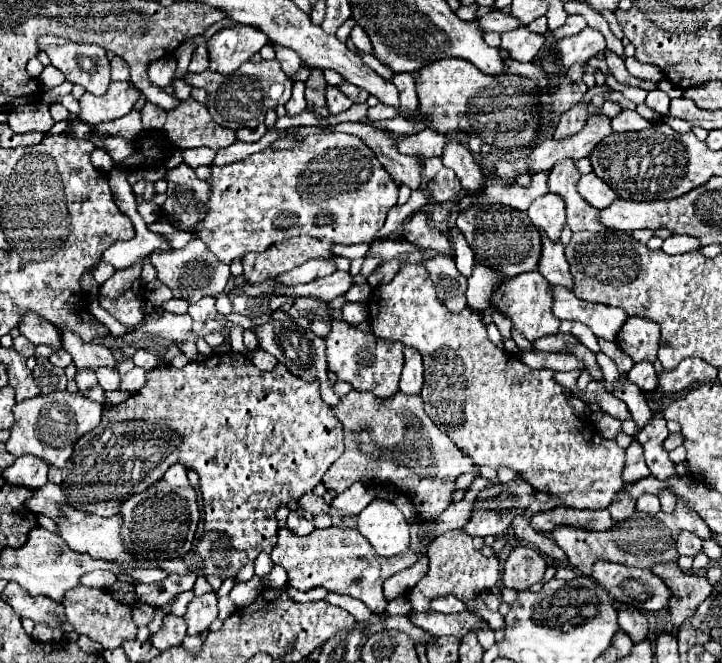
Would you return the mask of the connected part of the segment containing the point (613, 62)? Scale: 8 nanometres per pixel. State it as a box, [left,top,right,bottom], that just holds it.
[605,51,639,87]

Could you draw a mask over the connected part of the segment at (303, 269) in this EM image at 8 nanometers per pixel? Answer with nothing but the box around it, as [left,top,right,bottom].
[277,259,335,287]

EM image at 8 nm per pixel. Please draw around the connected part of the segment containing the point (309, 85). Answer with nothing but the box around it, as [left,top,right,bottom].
[305,69,327,107]

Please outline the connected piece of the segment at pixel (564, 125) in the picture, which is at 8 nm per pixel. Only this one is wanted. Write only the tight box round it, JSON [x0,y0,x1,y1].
[553,101,589,139]

